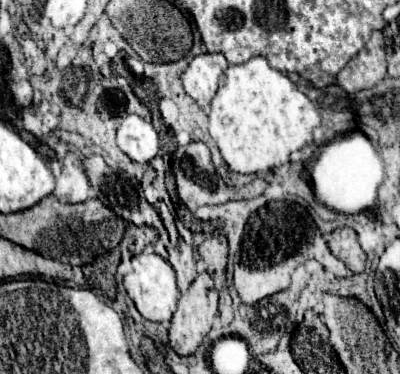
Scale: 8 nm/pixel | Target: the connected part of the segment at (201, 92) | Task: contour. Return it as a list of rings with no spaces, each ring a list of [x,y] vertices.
[[[200,54],[182,72],[184,92],[196,100],[202,110],[208,110],[210,100],[216,94],[218,78],[228,68],[228,62],[222,54]]]

